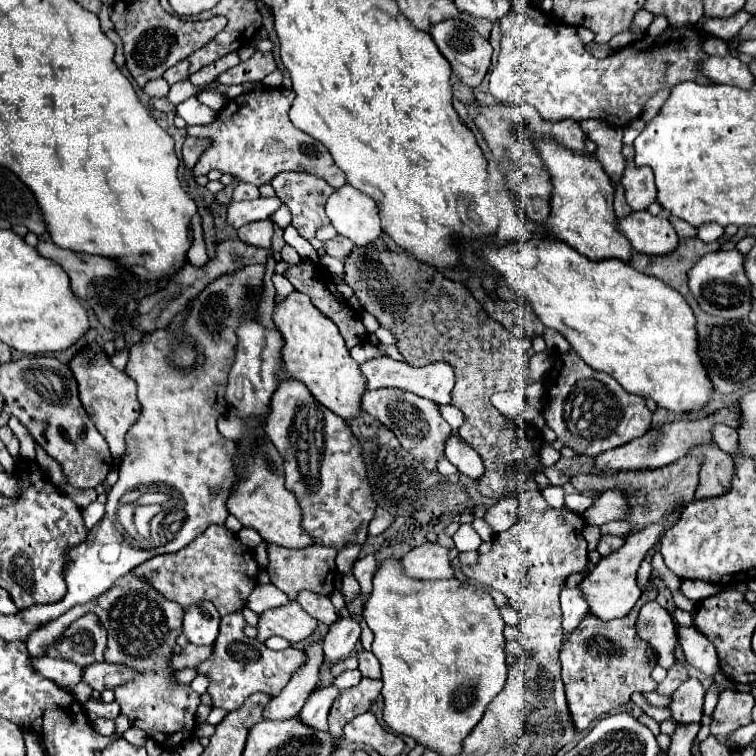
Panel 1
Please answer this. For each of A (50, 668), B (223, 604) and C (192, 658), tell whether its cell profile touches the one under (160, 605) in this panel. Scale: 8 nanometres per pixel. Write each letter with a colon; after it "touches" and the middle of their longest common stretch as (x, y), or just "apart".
A: touches (39, 657)
B: touches (157, 590)
C: touches (167, 663)

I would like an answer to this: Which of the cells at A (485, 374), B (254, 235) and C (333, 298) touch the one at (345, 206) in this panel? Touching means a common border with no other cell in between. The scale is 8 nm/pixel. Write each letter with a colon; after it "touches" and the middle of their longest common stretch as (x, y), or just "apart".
A: touches (362, 246)
B: apart
C: apart

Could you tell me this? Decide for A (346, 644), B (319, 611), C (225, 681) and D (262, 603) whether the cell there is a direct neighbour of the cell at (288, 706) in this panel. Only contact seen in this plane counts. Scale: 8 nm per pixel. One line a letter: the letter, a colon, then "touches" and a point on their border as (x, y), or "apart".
A: touches (322, 649)
B: apart
C: touches (293, 675)
D: apart

